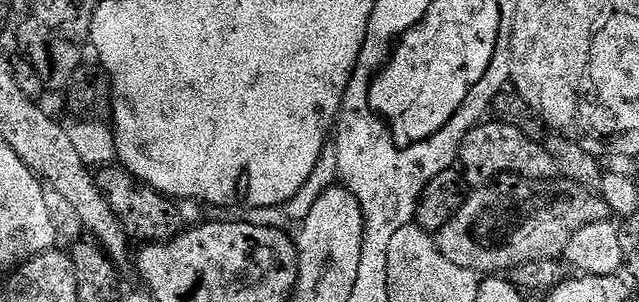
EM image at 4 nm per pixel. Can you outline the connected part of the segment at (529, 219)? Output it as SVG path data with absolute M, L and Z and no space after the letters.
M519 177L472 190L465 205L437 232L434 241L444 257L461 269L507 273L523 263L562 256L577 229L604 222L611 214L602 197L578 183Z

